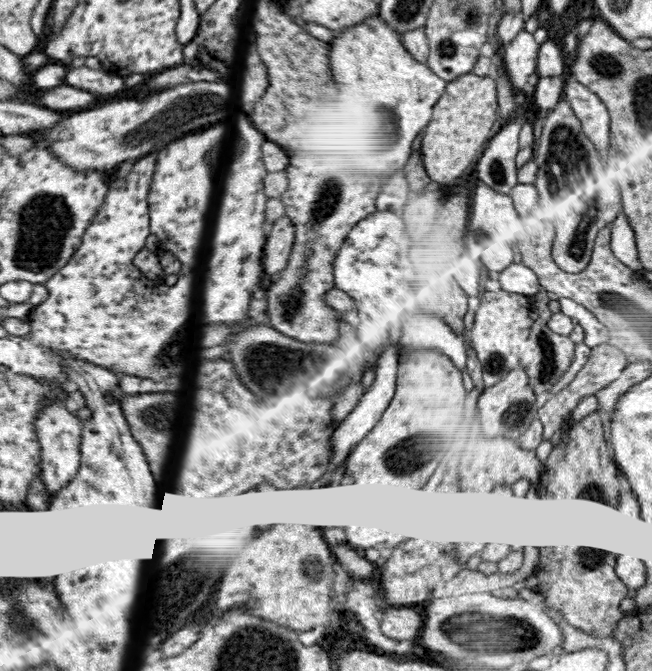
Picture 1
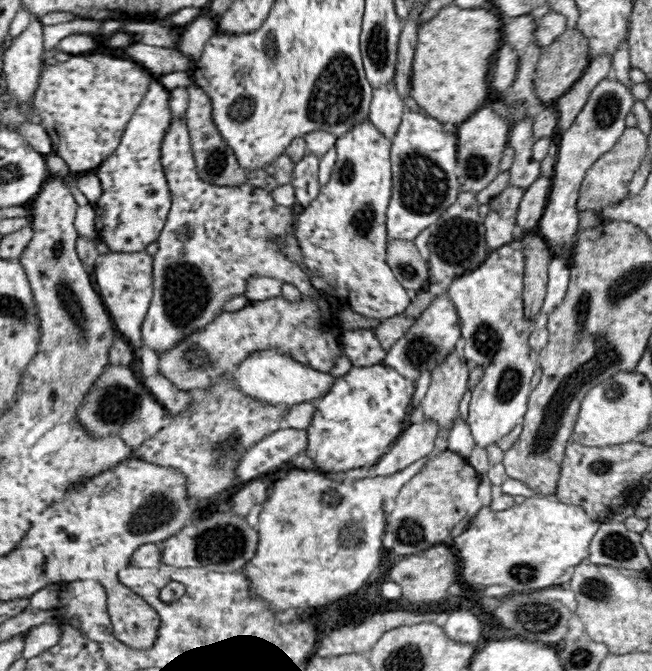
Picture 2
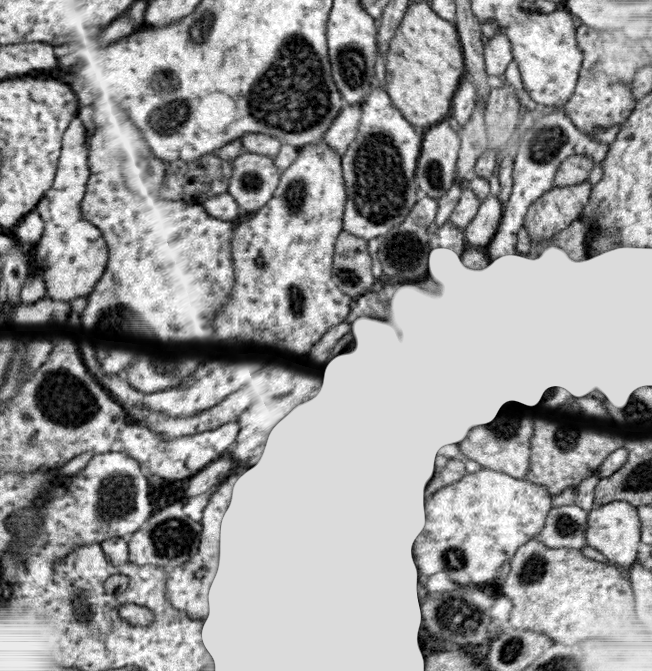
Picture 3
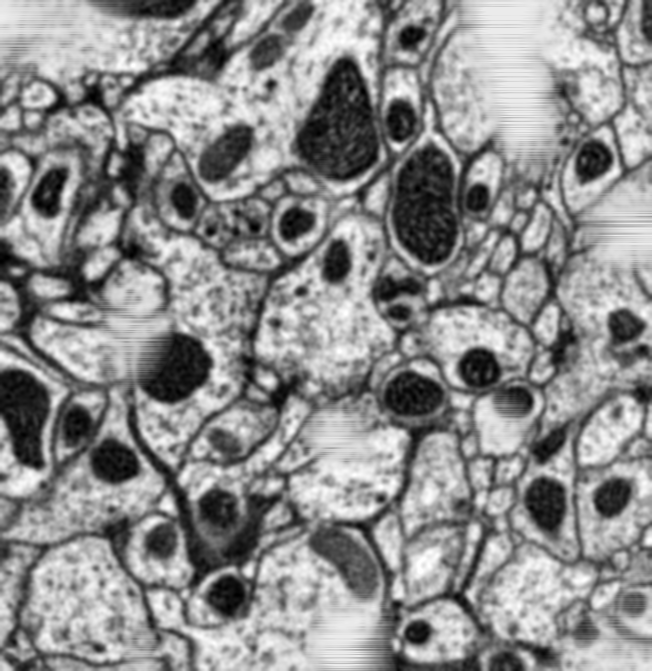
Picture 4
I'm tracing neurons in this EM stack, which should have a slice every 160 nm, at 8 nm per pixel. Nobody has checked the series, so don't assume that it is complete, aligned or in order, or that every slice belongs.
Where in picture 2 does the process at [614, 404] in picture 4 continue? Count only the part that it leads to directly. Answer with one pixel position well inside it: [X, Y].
[615, 413]

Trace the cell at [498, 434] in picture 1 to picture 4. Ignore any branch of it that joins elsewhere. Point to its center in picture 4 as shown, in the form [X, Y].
[524, 289]

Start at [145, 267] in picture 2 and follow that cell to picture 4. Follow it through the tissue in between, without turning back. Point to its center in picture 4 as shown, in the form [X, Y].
[92, 354]

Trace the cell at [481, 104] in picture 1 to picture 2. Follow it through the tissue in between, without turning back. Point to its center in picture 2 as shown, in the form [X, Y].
[452, 50]

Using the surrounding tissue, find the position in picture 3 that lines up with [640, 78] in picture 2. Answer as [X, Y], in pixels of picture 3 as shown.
[584, 125]

